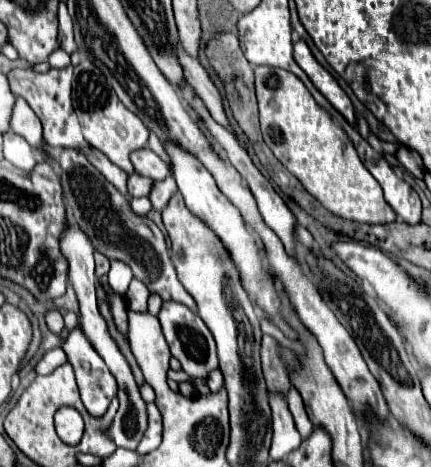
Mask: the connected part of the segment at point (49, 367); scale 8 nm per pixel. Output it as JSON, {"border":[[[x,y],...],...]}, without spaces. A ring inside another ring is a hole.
{"border":[[[57,347],[57,349],[51,349],[51,351],[47,351],[45,355],[43,355],[43,359],[35,365],[35,373],[37,375],[49,375],[49,373],[53,373],[59,365],[63,365],[63,363],[67,363],[67,359],[65,359],[65,353]]]}

